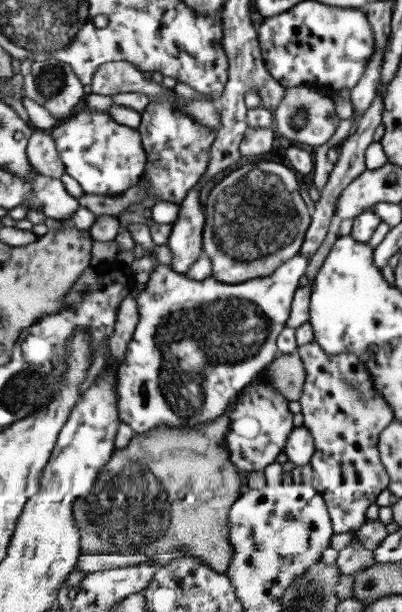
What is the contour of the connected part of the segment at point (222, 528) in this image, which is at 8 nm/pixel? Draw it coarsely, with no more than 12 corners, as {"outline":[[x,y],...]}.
{"outline":[[231,411],[116,449],[74,506],[84,554],[227,573]]}

